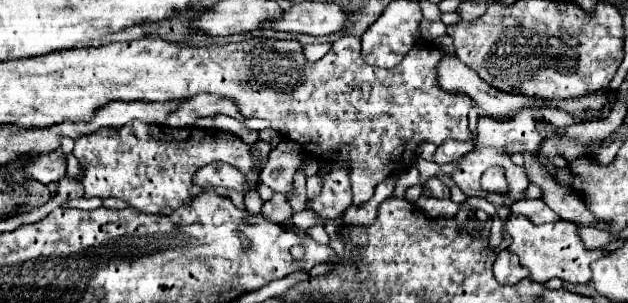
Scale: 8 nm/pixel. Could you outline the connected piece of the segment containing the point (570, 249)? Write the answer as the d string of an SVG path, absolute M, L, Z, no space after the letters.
M510 215L506 219L506 231L512 235L510 251L522 259L522 265L530 271L530 279L536 283L546 283L554 277L568 283L588 283L590 263L608 253L606 249L586 249L578 233L578 225L570 221L534 225L524 215Z

